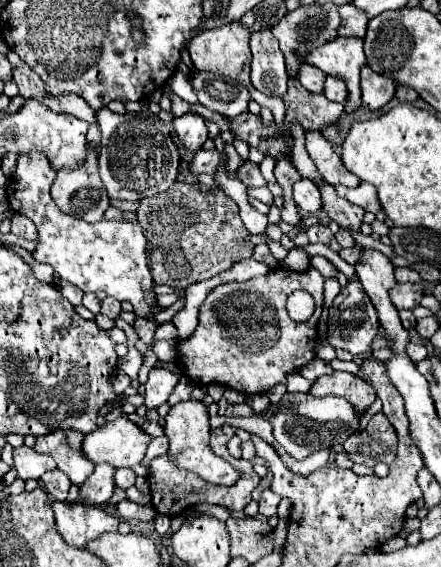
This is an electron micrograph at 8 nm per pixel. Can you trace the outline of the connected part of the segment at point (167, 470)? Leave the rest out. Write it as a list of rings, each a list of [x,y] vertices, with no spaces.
[[[159,456],[151,462],[149,468],[149,486],[151,486],[151,500],[153,506],[165,514],[165,516],[175,516],[181,514],[185,510],[185,506],[191,506],[195,502],[209,502],[209,504],[219,504],[225,506],[229,510],[243,510],[249,500],[251,500],[251,492],[257,488],[259,484],[259,476],[253,470],[253,464],[249,460],[237,462],[237,468],[243,468],[243,478],[239,482],[235,482],[235,486],[215,486],[215,484],[207,484],[203,482],[197,474],[191,474],[187,470],[179,470],[177,466],[171,466],[171,462],[167,462],[167,456]]]

